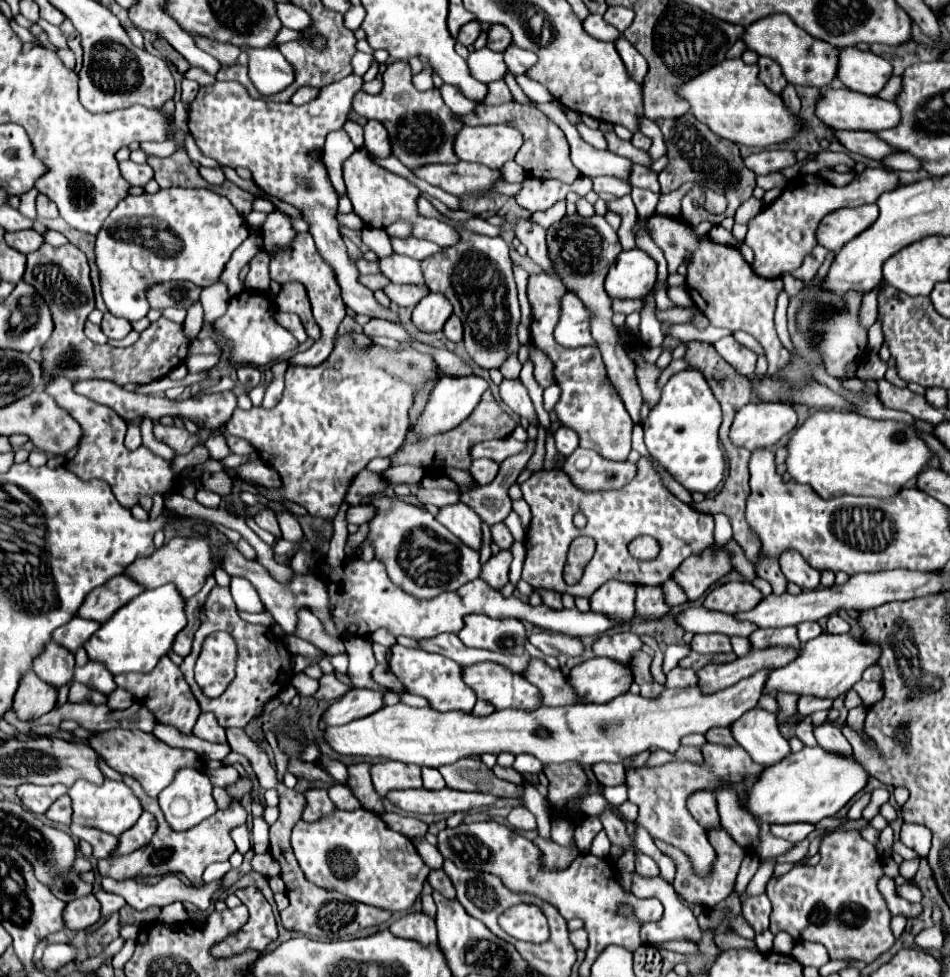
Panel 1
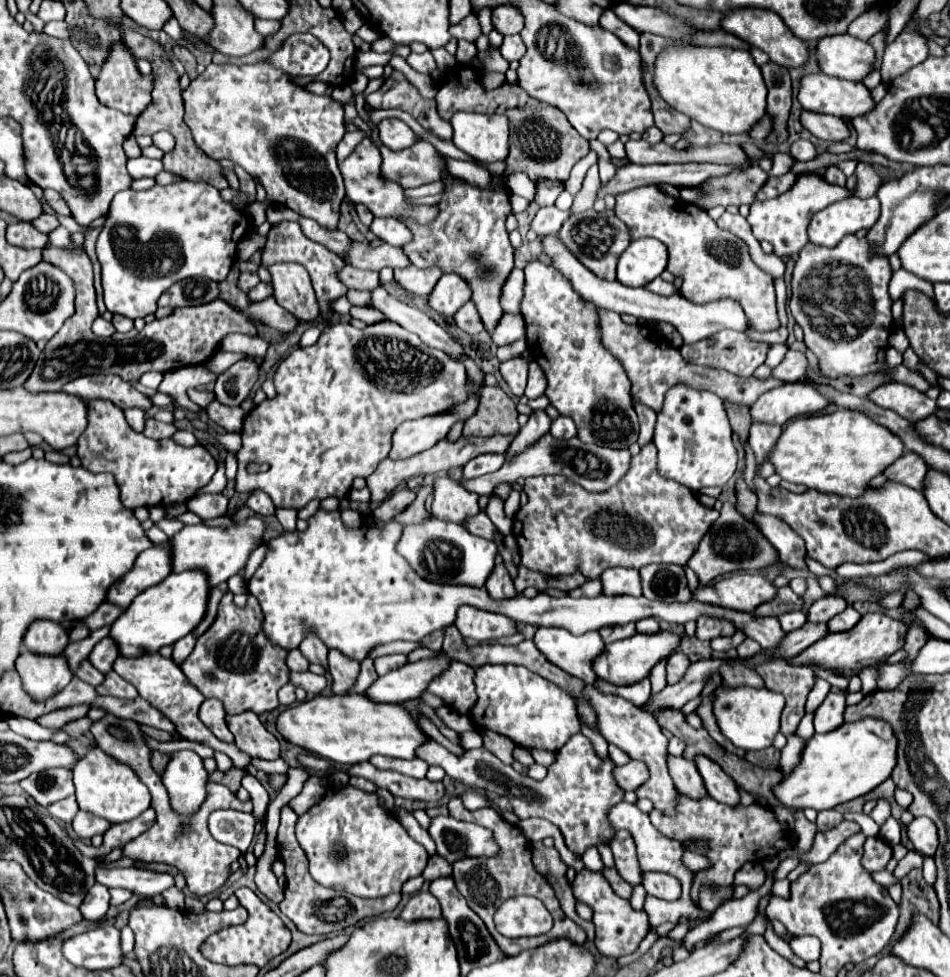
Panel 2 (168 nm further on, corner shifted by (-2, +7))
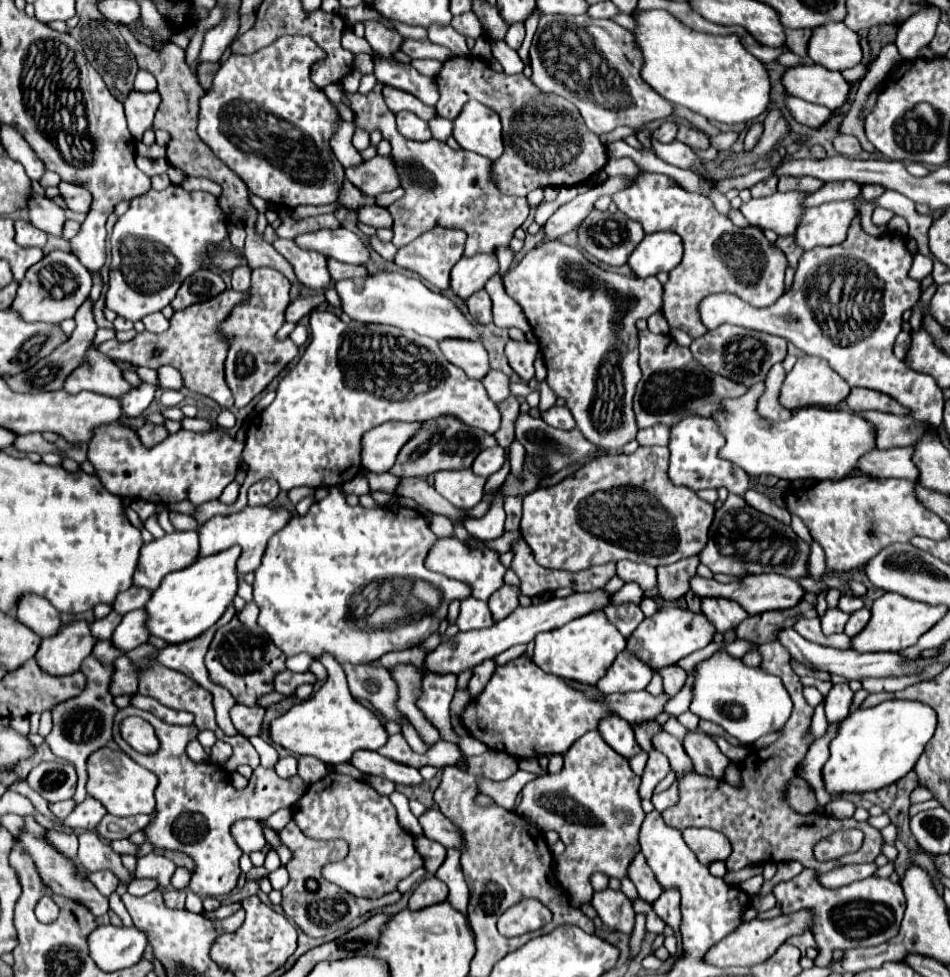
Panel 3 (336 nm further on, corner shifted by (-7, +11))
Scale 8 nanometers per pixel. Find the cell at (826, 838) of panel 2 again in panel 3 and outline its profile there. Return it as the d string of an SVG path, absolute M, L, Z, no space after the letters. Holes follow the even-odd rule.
M777 641L763 643L757 647L757 651L761 653L761 669L771 675L777 675L793 699L793 713L789 721L785 723L785 727L781 729L783 735L773 745L761 751L753 751L743 761L741 765L743 787L741 789L731 787L711 777L703 777L699 773L689 773L681 777L677 781L679 801L661 813L663 821L679 831L687 827L709 827L709 829L721 831L733 847L731 855L727 857L729 871L739 871L747 865L767 863L767 861L777 861L777 863L799 861L803 867L811 867L821 873L833 867L845 865L845 863L873 863L881 855L881 849L885 843L879 829L871 827L869 823L859 823L855 819L835 819L829 815L823 817L815 813L799 815L791 811L787 803L783 803L783 787L787 785L787 779L791 779L791 775L797 773L797 765L803 761L809 749L809 743L811 743L811 739L807 737L807 729L813 717L813 707L803 697L803 683L791 669L791 657L787 655L787 651L783 651L783 647L779 647ZM851 827L857 827L865 833L863 847L855 855L845 855L843 859L835 863L819 863L813 853L815 845L821 839L829 837L831 833L841 831L841 829L851 829Z

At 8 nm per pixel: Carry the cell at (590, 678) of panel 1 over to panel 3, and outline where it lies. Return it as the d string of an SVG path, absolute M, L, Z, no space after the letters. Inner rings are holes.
M667 607L667 609L659 609L653 617L643 619L637 631L631 637L627 637L625 649L633 651L633 655L637 655L637 659L647 663L653 671L659 671L663 667L675 665L679 659L687 657L689 653L709 645L713 639L713 633L715 629L711 627L711 623L707 623L707 619L703 619L701 613L697 615L697 613L691 613L689 609Z

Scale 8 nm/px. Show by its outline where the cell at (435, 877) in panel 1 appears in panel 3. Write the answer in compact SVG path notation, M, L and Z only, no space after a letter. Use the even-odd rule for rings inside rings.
M425 835L415 837L415 845L417 845L419 853L425 857L425 869L427 869L427 873L435 875L435 871L443 865L443 861L447 857L447 849L441 843L435 843L435 841L427 839Z

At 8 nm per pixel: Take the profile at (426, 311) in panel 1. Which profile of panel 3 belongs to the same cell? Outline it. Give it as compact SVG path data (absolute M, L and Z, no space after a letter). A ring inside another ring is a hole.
M473 255L461 257L455 267L451 269L451 291L461 297L469 299L475 291L483 289L485 283L499 271L497 259L493 255Z

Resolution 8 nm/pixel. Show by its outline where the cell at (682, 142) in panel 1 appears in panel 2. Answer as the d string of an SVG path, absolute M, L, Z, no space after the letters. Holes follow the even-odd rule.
M752 165L750 169L742 173L730 173L728 177L710 179L702 187L708 189L708 199L698 201L696 205L702 209L712 209L716 205L752 205L756 201L756 193L766 183L768 173L764 173L758 165Z

